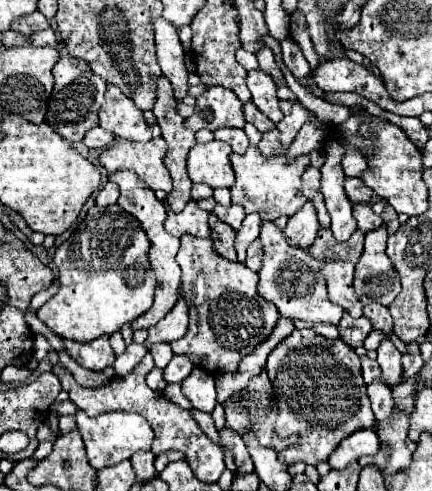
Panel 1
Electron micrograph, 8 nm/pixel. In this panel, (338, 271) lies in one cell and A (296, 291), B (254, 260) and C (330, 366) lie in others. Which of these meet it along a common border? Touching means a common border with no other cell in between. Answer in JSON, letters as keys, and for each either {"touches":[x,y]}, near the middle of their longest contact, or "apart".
{"A":{"touches":[326,288]},"B":"apart","C":"apart"}

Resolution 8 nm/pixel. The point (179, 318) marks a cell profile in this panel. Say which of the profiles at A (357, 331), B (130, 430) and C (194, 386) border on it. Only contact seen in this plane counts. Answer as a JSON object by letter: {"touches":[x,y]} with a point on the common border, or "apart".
{"A":"apart","B":"apart","C":"apart"}

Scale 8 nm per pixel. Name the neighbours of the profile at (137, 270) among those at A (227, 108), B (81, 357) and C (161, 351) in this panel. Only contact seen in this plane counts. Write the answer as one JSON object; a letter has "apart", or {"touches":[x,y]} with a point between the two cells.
{"A":"apart","B":{"touches":[85,342]},"C":"apart"}

